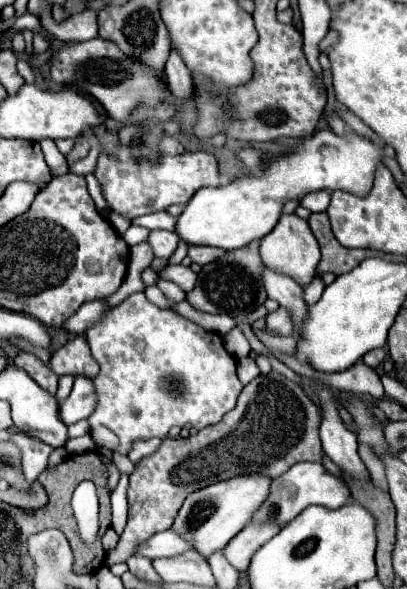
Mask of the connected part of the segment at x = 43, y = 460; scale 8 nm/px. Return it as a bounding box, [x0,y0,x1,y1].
[16,433,54,483]

